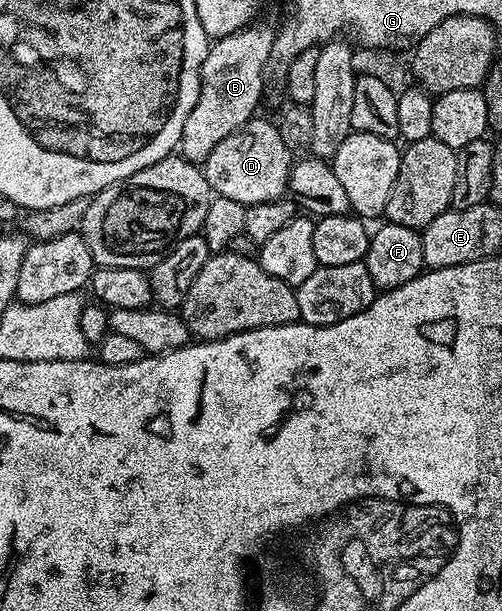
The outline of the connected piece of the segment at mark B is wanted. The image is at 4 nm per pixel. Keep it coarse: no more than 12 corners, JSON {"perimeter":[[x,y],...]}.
{"perimeter":[[276,31],[208,45],[177,150],[201,164],[264,101]]}

